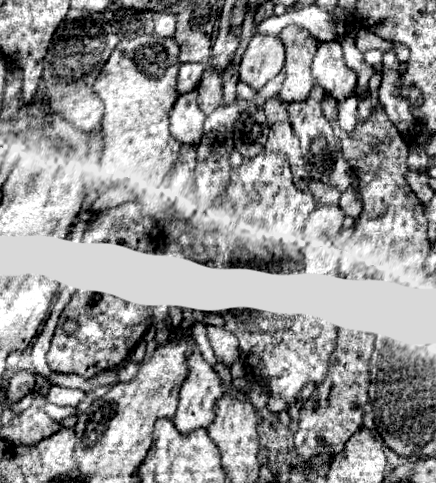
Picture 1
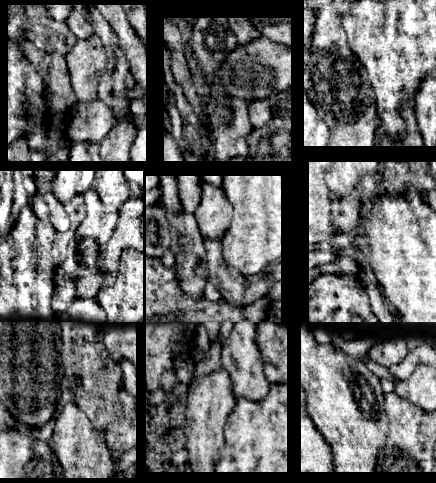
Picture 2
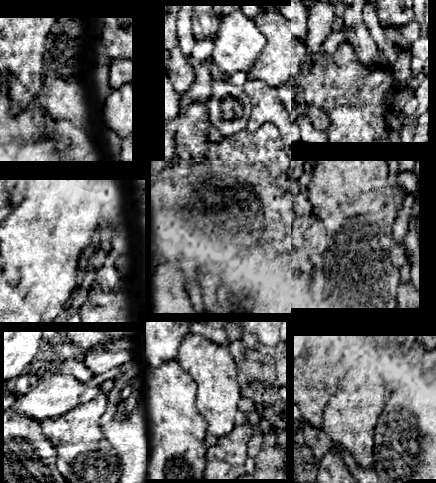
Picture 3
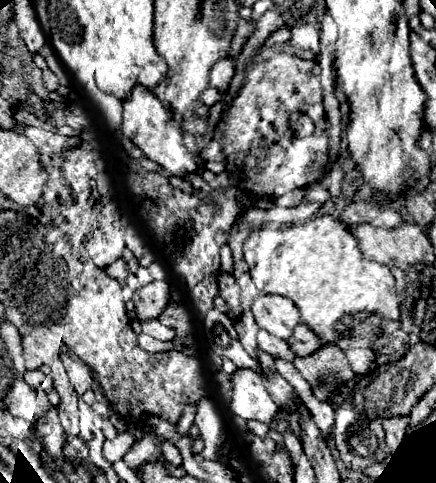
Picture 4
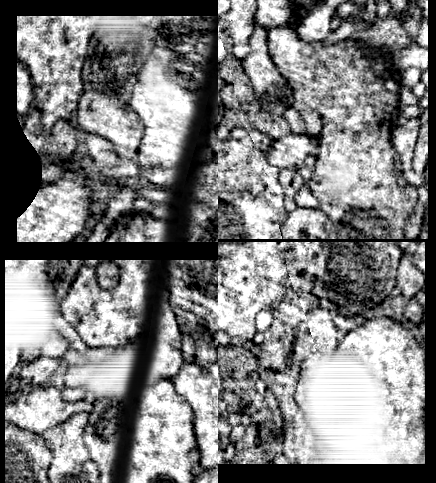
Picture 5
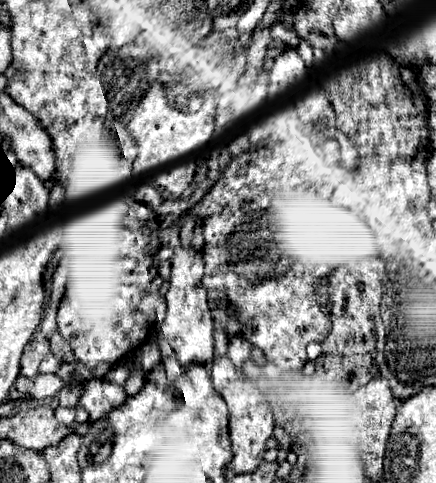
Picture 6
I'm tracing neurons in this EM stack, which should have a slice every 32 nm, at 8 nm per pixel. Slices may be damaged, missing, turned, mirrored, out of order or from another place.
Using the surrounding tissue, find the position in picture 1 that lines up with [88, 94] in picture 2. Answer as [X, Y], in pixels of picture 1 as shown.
[324, 0]

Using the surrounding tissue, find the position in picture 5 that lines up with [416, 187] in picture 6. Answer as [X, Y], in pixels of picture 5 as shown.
[380, 150]

